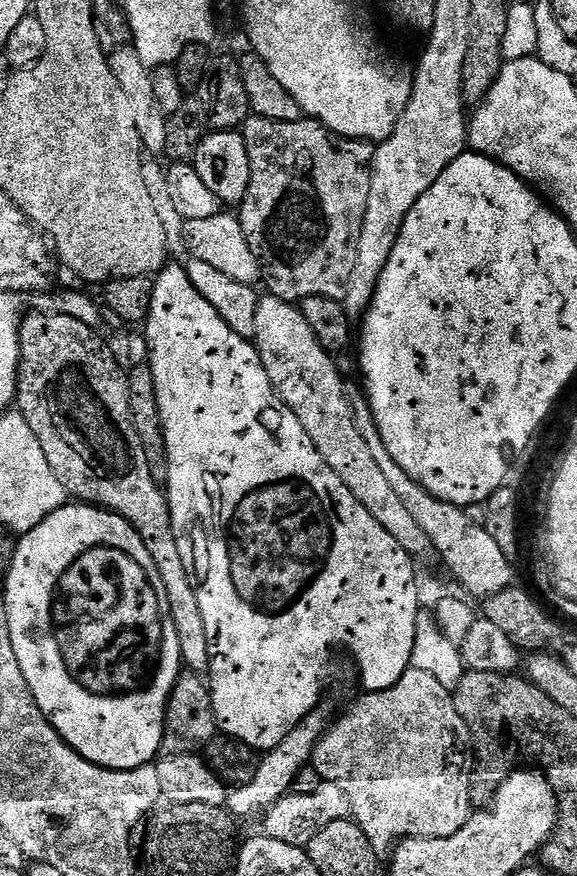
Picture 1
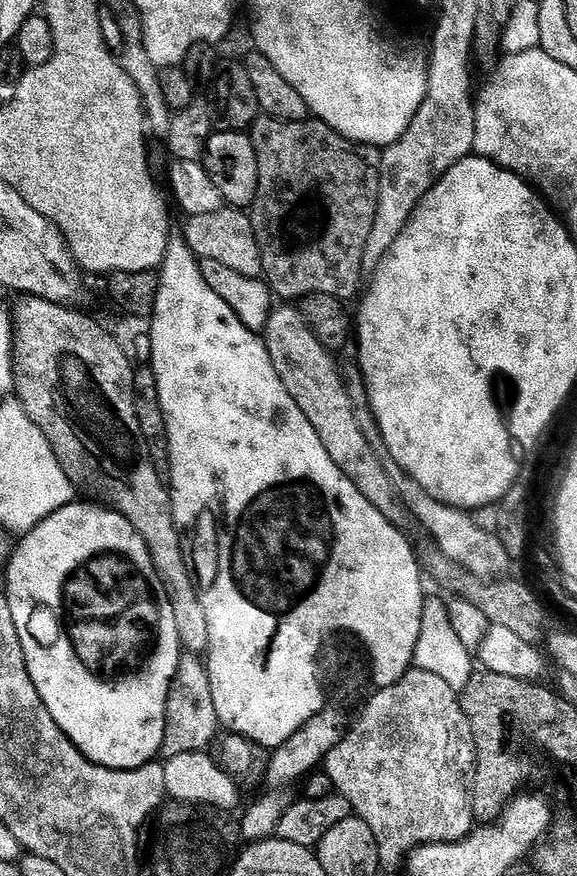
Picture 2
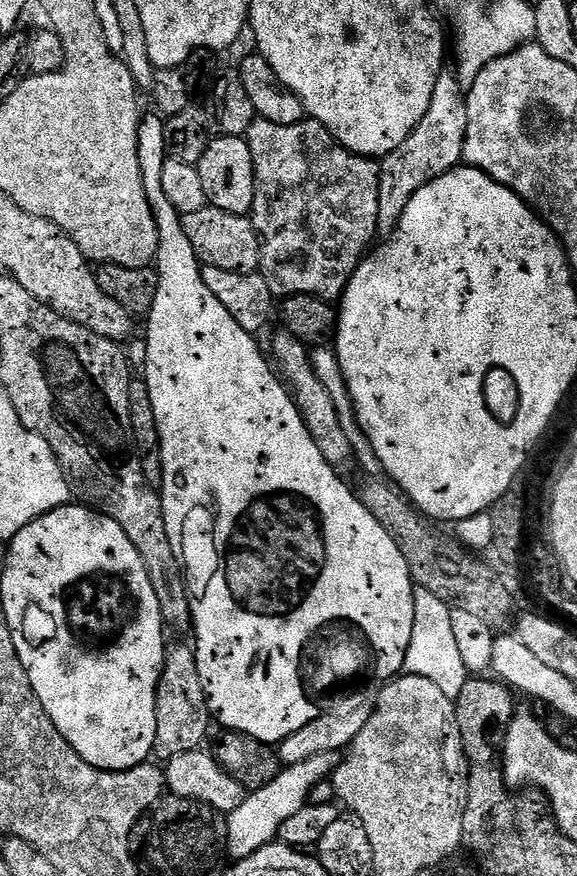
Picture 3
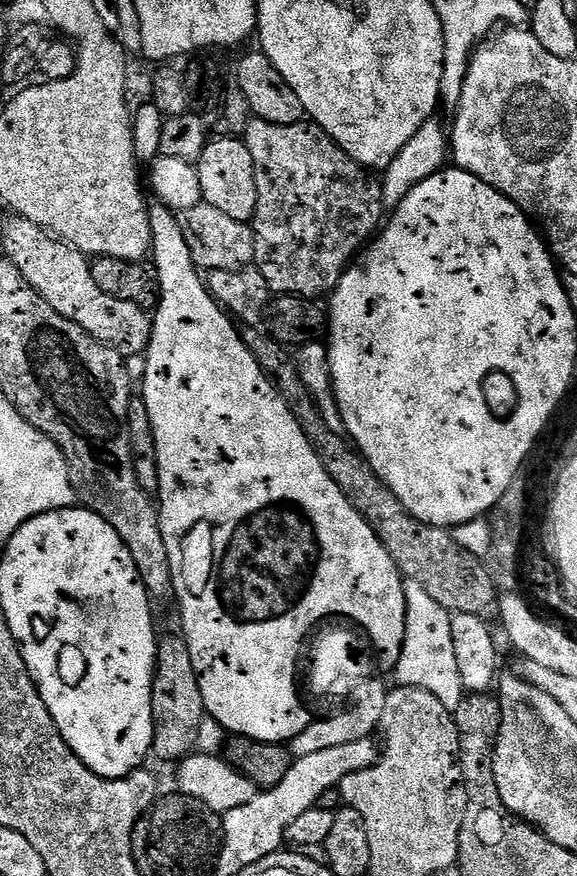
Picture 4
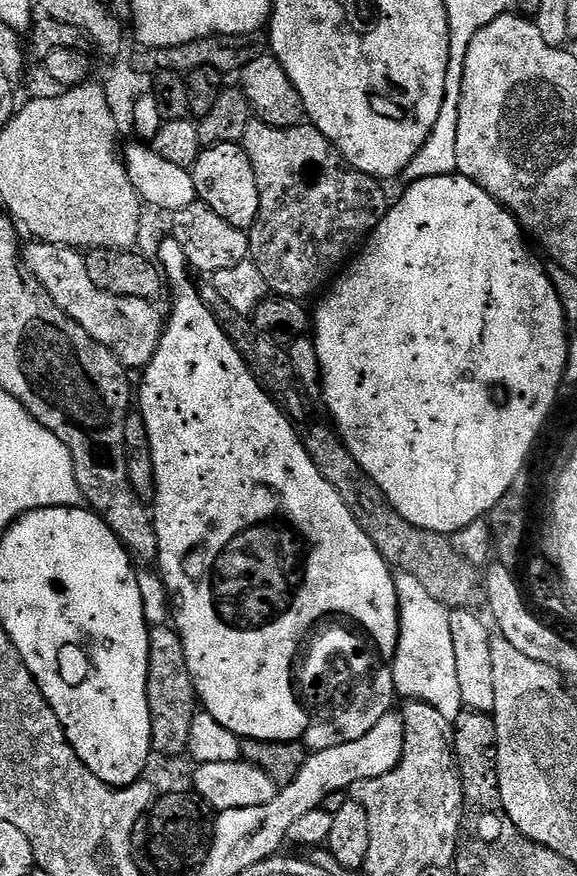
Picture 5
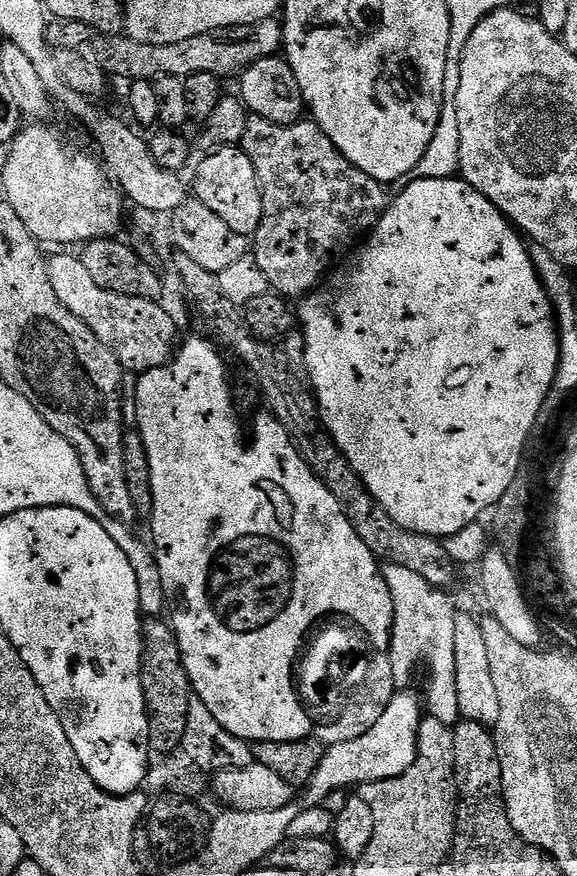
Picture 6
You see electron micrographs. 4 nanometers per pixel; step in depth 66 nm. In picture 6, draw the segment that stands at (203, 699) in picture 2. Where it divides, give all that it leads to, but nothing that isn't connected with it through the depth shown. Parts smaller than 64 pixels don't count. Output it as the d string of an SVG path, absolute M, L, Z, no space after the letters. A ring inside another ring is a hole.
M148 618L143 621L144 653L142 654L142 690L148 707L148 746L153 753L163 754L181 747L186 714L193 696L192 683L188 681L186 666L182 662L182 650L178 646L176 631L164 618Z

